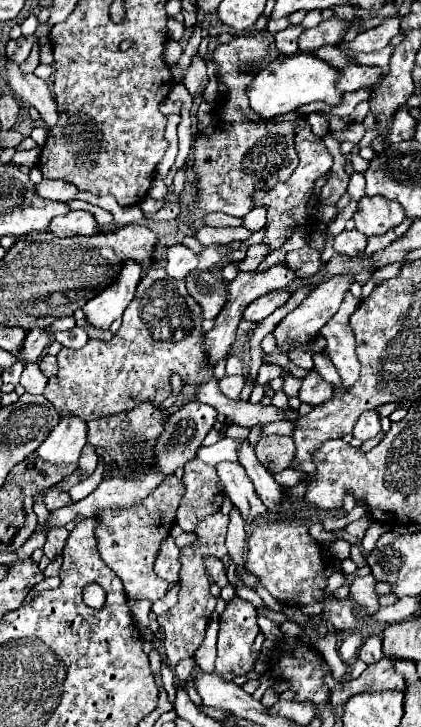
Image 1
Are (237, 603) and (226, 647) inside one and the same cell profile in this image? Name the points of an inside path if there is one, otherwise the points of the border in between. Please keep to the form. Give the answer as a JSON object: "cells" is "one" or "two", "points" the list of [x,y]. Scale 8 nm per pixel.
{"cells":"one","points":[[224,645]]}

